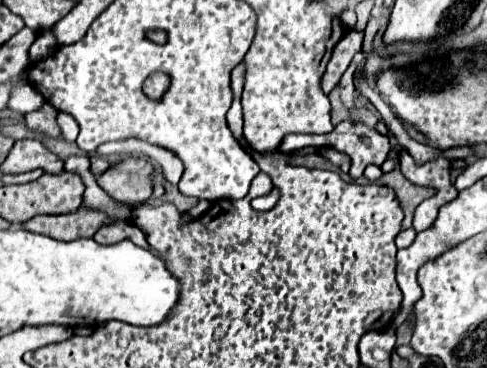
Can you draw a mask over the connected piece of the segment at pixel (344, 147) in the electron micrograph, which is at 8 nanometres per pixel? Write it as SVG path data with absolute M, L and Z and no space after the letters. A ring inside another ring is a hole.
M341 122L337 124L329 134L319 134L319 136L305 136L305 134L289 134L283 138L281 146L279 146L279 152L293 152L293 150L299 150L299 148L305 148L305 146L317 146L317 148L335 148L339 152L347 152L347 156L351 158L351 170L349 170L349 176L355 180L363 174L365 166L369 164L375 164L375 166L381 166L387 158L387 138L381 136L377 130L373 128L367 128L365 124L361 122Z

